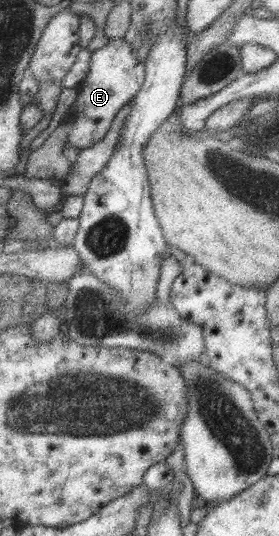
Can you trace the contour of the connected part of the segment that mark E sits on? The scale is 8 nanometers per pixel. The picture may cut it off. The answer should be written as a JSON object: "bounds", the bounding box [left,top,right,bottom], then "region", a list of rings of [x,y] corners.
{"bounds":[66,38,144,149],"region":[[[109,38],[107,45],[93,50],[89,71],[77,88],[77,105],[74,111],[71,110],[72,118],[69,119],[71,123],[75,120],[75,124],[68,131],[66,141],[76,148],[85,149],[103,138],[119,108],[134,97],[144,78],[144,64],[131,53],[123,38]]]}

